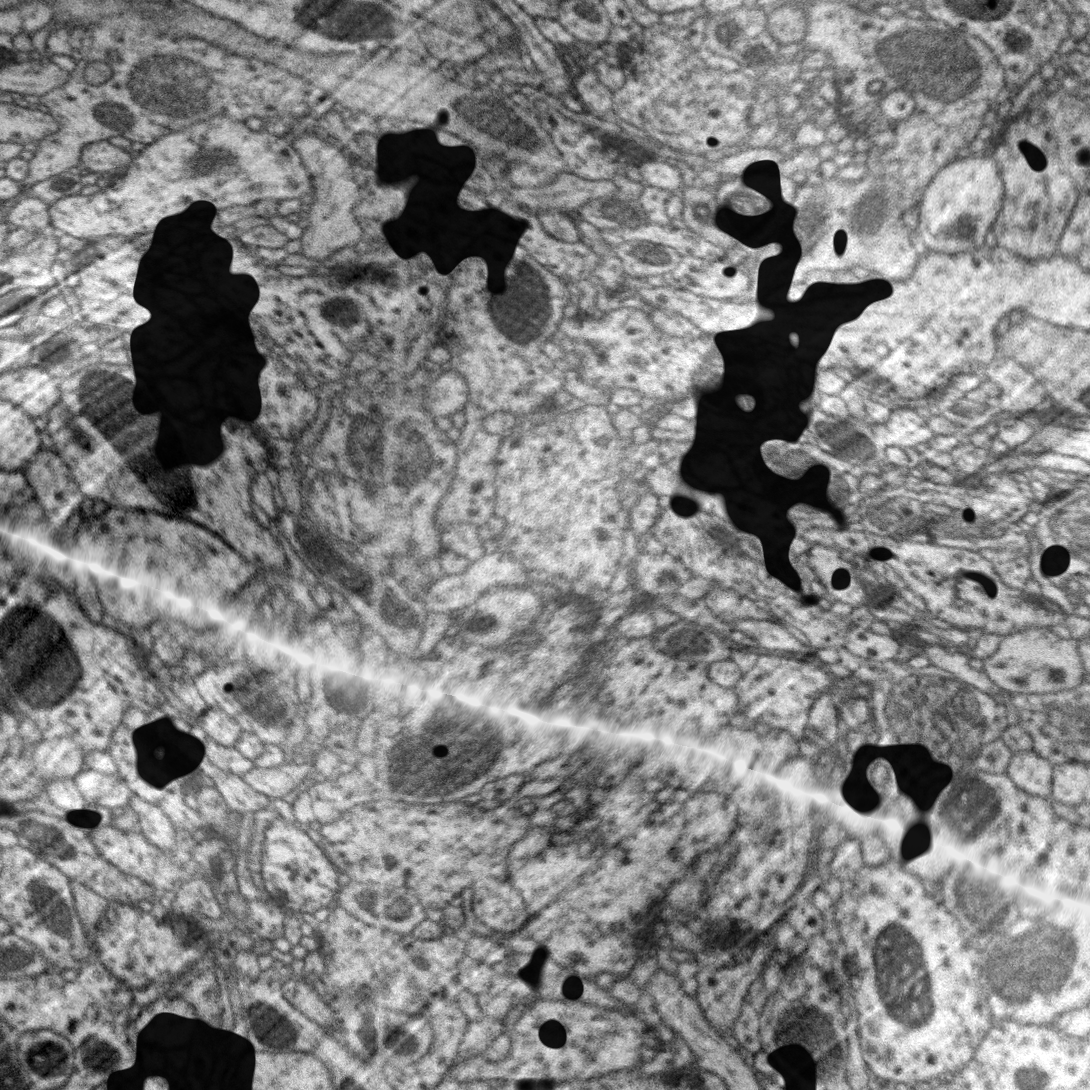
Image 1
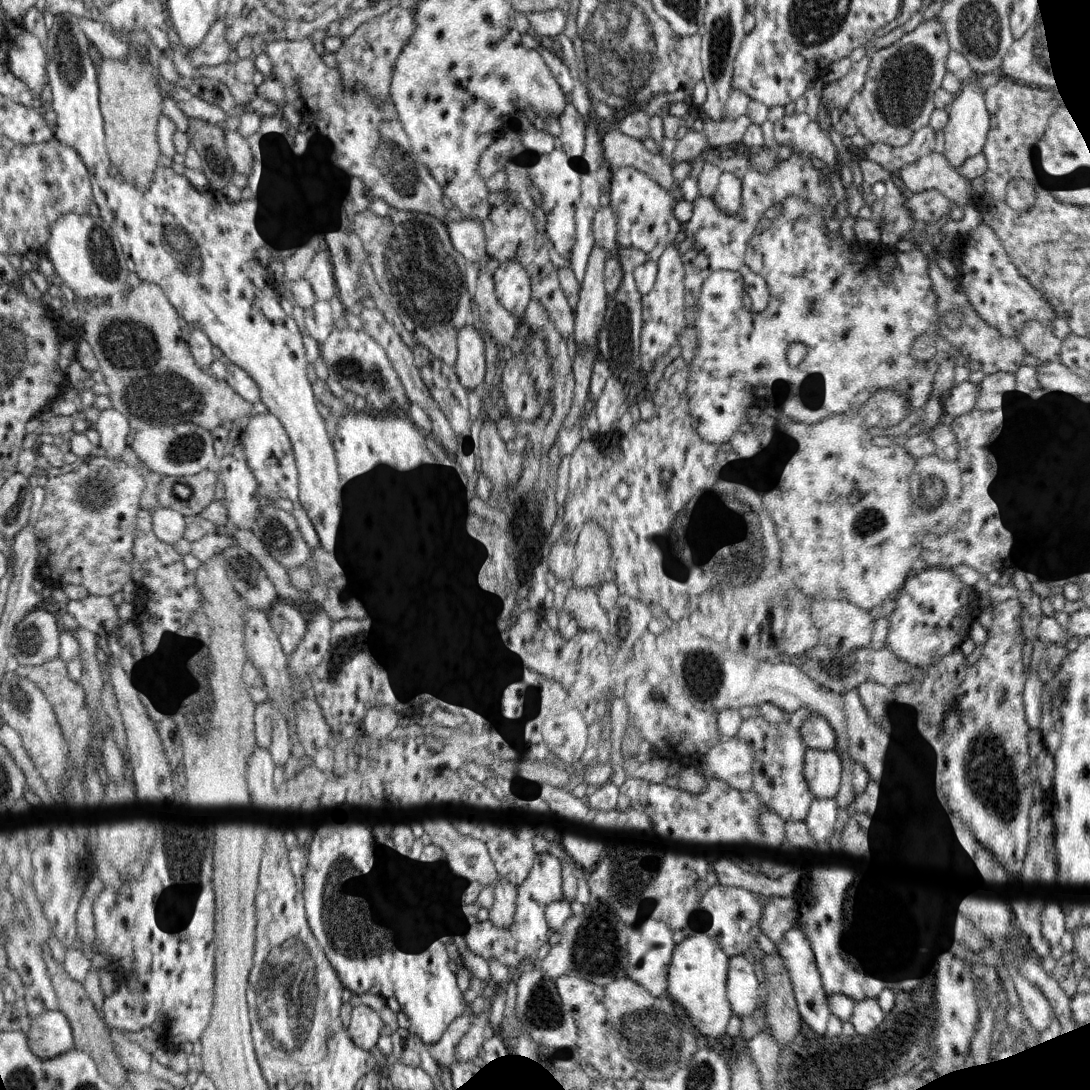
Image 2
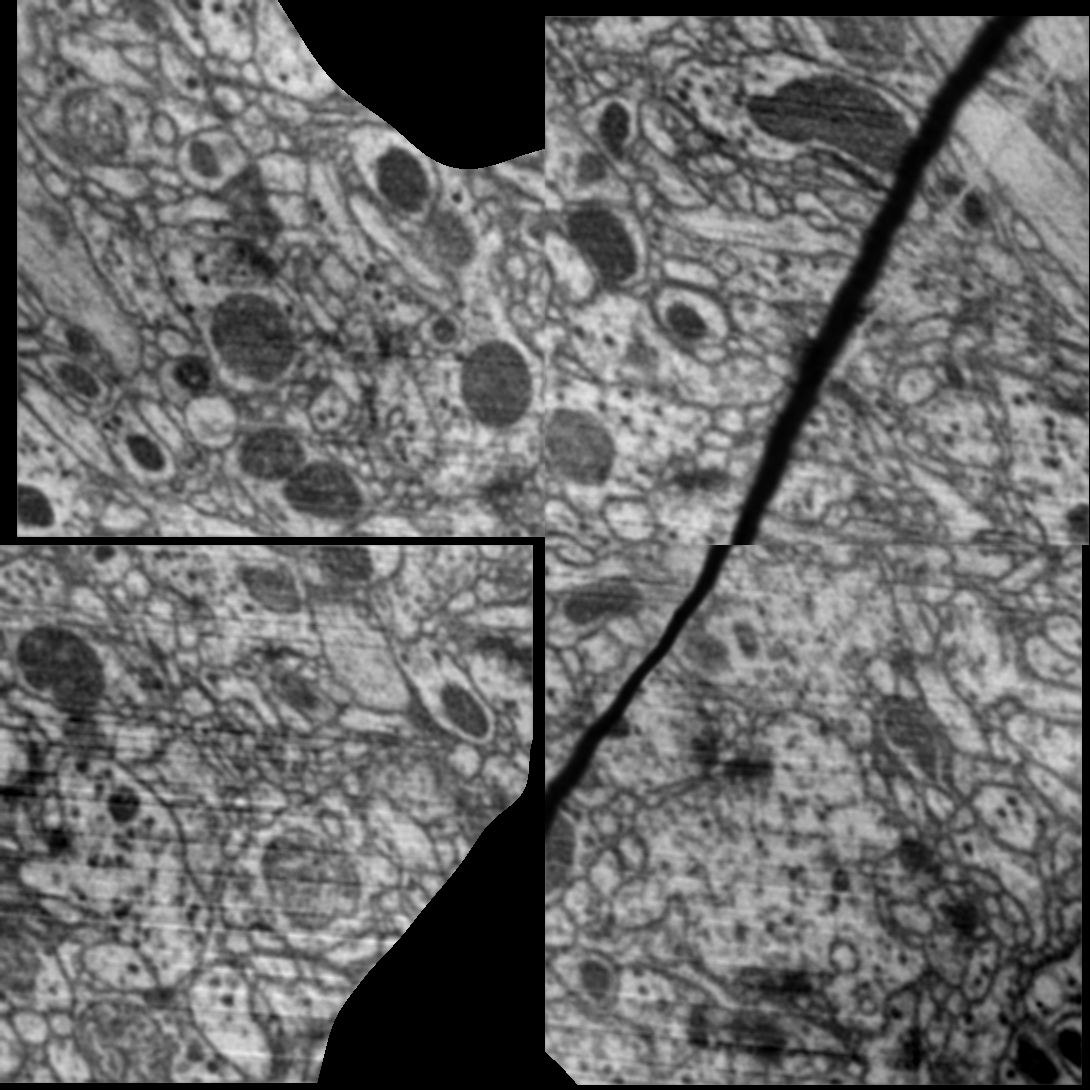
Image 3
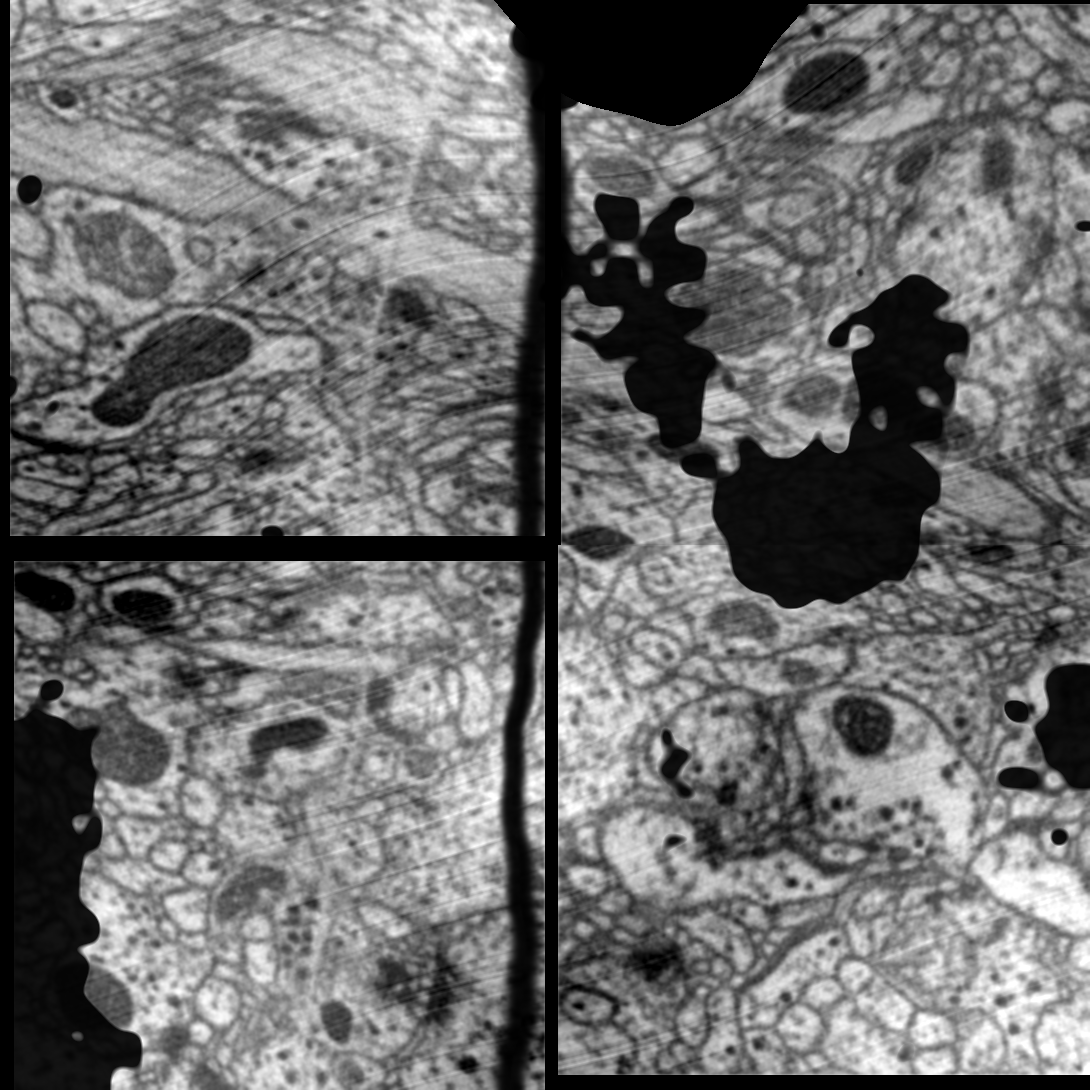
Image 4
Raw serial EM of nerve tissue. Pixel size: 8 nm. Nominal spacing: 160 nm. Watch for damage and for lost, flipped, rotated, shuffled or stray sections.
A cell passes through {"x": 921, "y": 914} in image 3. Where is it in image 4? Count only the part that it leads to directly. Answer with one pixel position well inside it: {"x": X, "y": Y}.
{"x": 585, "y": 1007}

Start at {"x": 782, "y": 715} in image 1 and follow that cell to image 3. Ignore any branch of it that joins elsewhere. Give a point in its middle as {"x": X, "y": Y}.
{"x": 1019, "y": 874}

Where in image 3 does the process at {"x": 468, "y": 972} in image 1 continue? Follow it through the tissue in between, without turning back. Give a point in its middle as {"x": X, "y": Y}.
{"x": 581, "y": 903}

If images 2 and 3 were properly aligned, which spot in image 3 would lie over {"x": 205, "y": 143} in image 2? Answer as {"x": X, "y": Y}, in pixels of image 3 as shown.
{"x": 295, "y": 688}

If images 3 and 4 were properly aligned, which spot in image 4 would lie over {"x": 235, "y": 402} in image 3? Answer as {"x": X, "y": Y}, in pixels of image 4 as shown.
{"x": 739, "y": 372}

